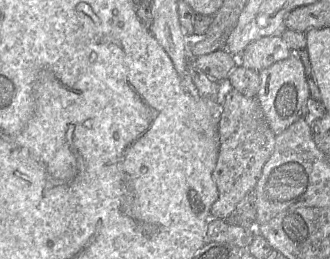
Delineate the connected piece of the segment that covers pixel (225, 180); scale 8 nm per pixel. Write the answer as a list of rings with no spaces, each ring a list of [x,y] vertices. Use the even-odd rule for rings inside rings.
[[[235,89],[222,104],[218,131],[220,148],[212,176],[219,195],[210,212],[213,218],[225,220],[245,195],[255,189],[263,166],[274,151],[277,135],[271,130],[256,97],[246,97]]]

